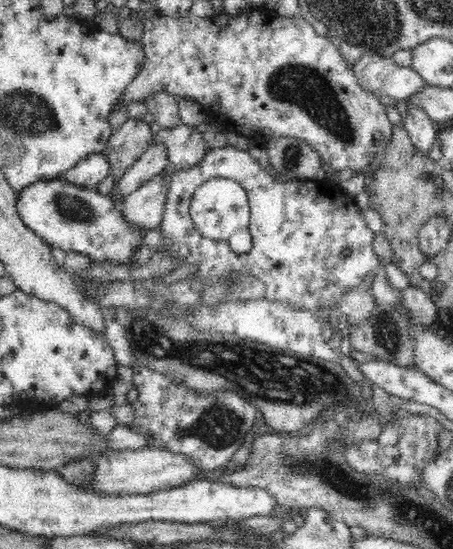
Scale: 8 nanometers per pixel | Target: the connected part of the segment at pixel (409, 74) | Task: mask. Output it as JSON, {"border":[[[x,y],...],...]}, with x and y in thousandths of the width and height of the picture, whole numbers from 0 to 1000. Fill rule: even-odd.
{"border":[[[804,100],[777,122],[790,153],[834,177],[863,175],[874,184],[936,164],[945,151],[909,122],[879,120],[861,102]]]}

